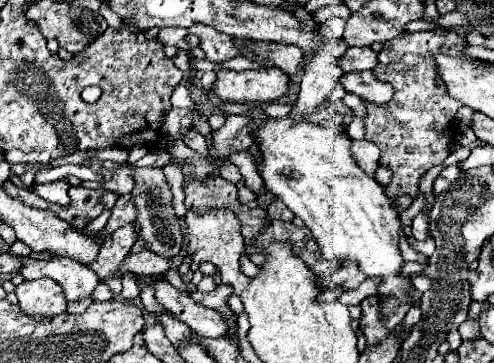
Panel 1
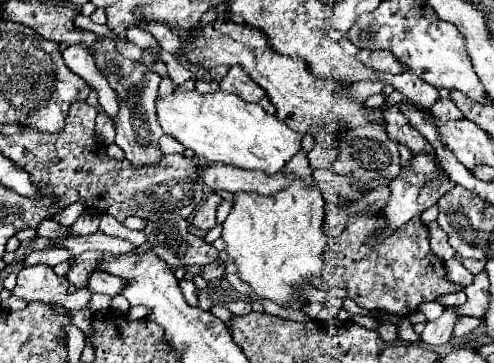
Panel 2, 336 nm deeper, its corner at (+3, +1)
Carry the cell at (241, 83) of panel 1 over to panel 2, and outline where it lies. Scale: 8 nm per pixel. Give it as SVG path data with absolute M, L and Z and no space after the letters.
M231 66L229 74L219 82L223 92L233 92L237 96L241 96L245 102L251 104L259 104L265 112L275 114L275 106L271 104L269 96L263 92L263 88L259 84L255 84L241 66Z

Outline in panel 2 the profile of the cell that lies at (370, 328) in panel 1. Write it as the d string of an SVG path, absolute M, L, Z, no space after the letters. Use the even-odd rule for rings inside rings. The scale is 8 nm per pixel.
M377 214L369 218L351 218L345 232L331 240L331 246L325 256L325 268L321 276L313 278L313 286L323 290L325 286L345 286L347 296L357 302L357 306L375 310L375 312L391 312L407 316L417 310L421 302L437 300L441 294L461 290L459 286L445 280L443 260L437 258L429 248L429 234L421 218L409 220L405 228L397 230L385 244L377 244L371 250L369 236L377 228ZM325 274L325 276L323 276Z

